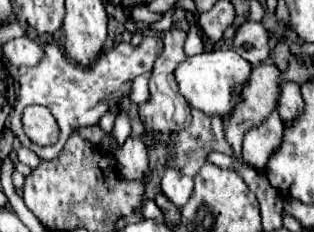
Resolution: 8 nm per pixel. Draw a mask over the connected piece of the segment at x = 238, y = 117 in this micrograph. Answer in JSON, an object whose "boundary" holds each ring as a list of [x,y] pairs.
{"boundary":[[[262,63],[262,65],[254,67],[252,75],[250,75],[250,81],[242,89],[240,105],[236,105],[236,109],[224,119],[226,141],[232,145],[234,155],[238,159],[240,159],[240,151],[242,151],[244,133],[250,131],[252,127],[258,127],[260,123],[264,123],[264,119],[268,119],[268,115],[278,107],[278,95],[280,95],[280,69],[272,63]]]}

